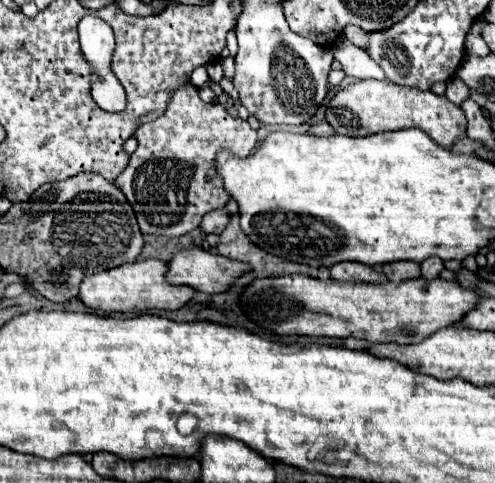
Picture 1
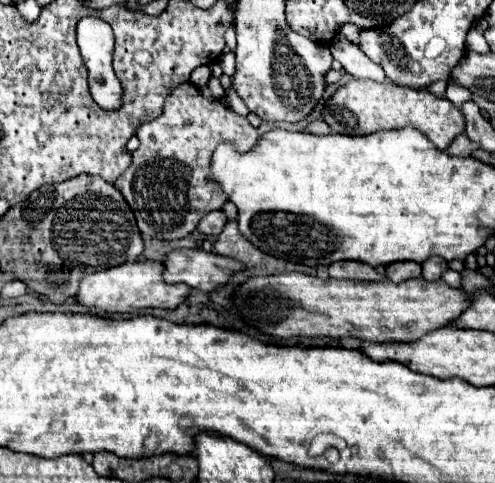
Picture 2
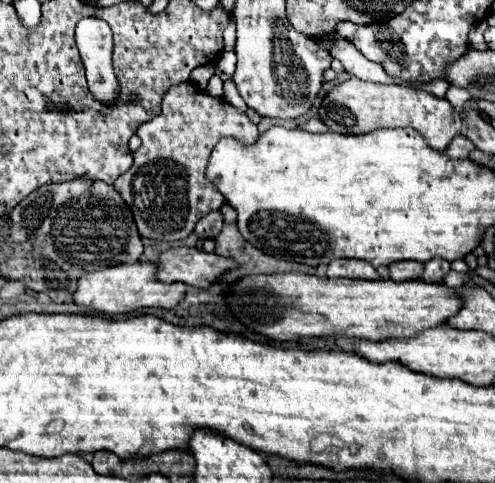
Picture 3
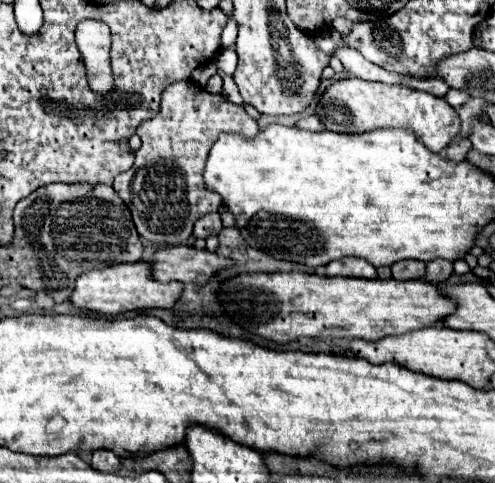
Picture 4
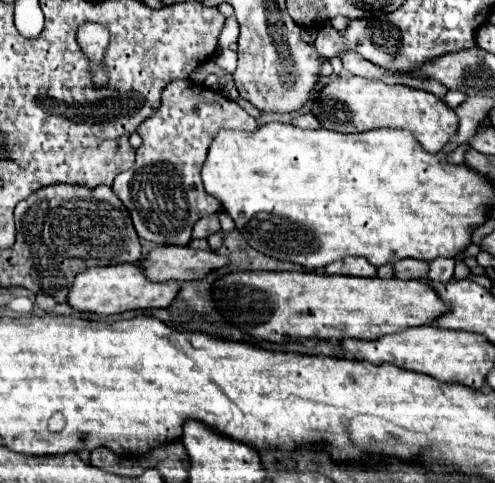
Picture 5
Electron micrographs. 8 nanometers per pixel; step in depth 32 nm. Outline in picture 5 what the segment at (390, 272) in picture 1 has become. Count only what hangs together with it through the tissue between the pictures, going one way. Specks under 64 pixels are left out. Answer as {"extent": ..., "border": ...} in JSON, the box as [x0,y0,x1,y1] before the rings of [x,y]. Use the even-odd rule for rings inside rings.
{"extent":[394,258,428,280],"border":[[[404,258],[394,264],[394,276],[402,280],[426,280],[428,276],[428,262],[424,260],[414,260],[414,258]]]}

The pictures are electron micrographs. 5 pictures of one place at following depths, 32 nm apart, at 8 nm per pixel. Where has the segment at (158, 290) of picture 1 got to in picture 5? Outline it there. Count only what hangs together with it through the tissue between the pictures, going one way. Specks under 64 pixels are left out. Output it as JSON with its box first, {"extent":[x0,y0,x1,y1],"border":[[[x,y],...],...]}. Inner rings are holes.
{"extent":[68,264,180,316],"border":[[[114,264],[104,268],[90,268],[78,274],[68,294],[68,304],[80,312],[110,316],[110,314],[122,314],[126,310],[168,308],[178,292],[180,282],[150,282],[144,276],[142,264]]]}

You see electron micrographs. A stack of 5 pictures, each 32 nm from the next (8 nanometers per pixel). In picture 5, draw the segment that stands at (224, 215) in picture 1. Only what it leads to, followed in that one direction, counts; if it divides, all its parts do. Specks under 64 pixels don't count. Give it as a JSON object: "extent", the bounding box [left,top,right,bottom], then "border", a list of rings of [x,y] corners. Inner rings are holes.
{"extent":[192,214,220,238],"border":[[[218,214],[212,216],[204,216],[194,224],[194,232],[192,238],[208,238],[210,234],[220,232],[220,222],[218,222]]]}

